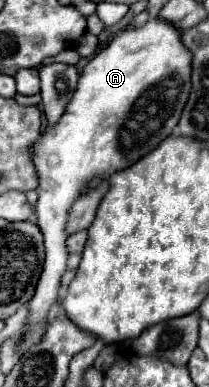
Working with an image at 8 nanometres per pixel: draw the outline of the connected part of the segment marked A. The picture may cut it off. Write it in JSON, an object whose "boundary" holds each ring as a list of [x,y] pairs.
{"boundary":[[[150,18],[142,26],[130,26],[116,34],[112,42],[100,50],[84,68],[78,82],[78,88],[66,106],[66,112],[62,114],[58,126],[54,126],[50,132],[44,132],[40,140],[34,146],[34,164],[38,168],[38,204],[36,204],[36,216],[38,226],[44,236],[44,270],[40,274],[36,294],[28,302],[30,316],[24,328],[24,352],[34,346],[48,324],[48,312],[50,306],[58,298],[60,278],[66,272],[66,258],[68,252],[64,250],[64,240],[68,238],[64,232],[66,214],[72,206],[72,202],[78,198],[80,190],[94,178],[108,178],[116,170],[124,170],[148,152],[152,152],[166,136],[170,136],[180,120],[182,108],[188,102],[190,96],[190,74],[192,74],[192,52],[182,42],[182,32],[176,30],[176,26],[170,26],[162,18]]]}

